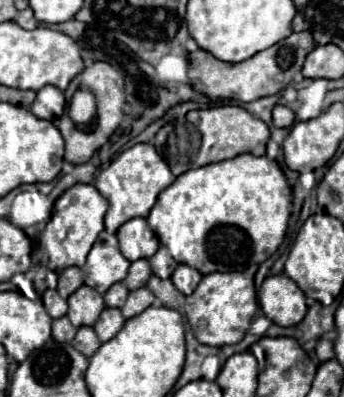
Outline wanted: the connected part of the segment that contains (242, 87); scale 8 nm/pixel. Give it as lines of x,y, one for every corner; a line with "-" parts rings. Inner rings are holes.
301,31
301,33
291,33
287,39
239,63
219,61
211,53
197,49
189,53
189,71
187,71
189,85
197,93
207,95
209,99
237,99
237,101
249,103
267,95
275,95
281,89
285,89
293,81
293,77
301,71
303,61
313,47
315,47
315,41
311,33

